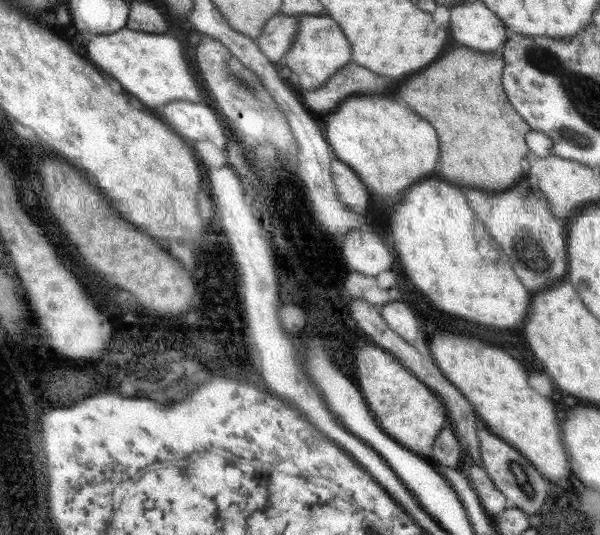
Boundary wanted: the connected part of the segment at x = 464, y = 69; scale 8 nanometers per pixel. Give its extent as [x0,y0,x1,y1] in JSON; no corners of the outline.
[398,44,531,192]

